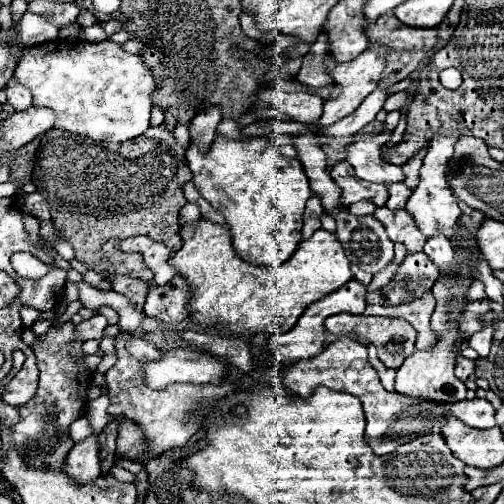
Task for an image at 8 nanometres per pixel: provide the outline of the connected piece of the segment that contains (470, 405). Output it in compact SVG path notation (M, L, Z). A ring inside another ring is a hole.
M486 399L458 401L450 407L450 413L474 429L490 429L496 425L496 419L494 419L496 411Z

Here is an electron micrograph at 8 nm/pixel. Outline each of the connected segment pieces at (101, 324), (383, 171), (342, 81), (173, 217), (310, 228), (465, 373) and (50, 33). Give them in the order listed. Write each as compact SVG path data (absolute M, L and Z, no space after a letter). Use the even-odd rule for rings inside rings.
M94 313L90 319L86 321L80 321L74 331L74 339L76 341L88 341L88 339L102 339L102 331L106 327L106 317L100 315L100 313Z
M396 110L387 114L384 121L384 131L378 137L372 137L368 141L354 141L350 145L346 145L346 161L350 161L350 165L354 167L356 175L364 181L372 181L372 183L404 183L406 175L400 167L390 165L386 161L380 159L380 145L392 141L392 133L399 123L401 111Z
M374 45L374 47L366 49L362 55L358 55L354 61L348 61L346 65L338 63L330 71L330 75L334 79L334 85L340 85L340 95L334 97L334 99L328 97L324 101L324 113L322 113L320 121L318 121L318 129L322 131L322 129L334 125L336 121L348 117L350 113L354 113L360 107L360 103L378 87L378 77L382 75L384 67L386 67L386 49L382 49L380 45Z
M166 125L150 127L142 137L118 143L114 147L110 145L110 149L102 147L102 143L90 141L88 137L62 133L60 129L50 129L42 135L32 173L32 183L36 185L36 191L42 193L42 197L50 205L54 229L62 235L62 239L72 243L76 259L82 265L86 265L86 269L92 269L102 277L122 275L120 267L116 267L116 261L112 261L112 253L116 253L116 249L102 249L102 227L110 225L114 241L122 241L130 235L148 235L152 241L164 243L170 251L178 251L182 247L182 223L178 211L186 205L182 185L190 179L192 173L186 165L184 149L174 141L174 133L168 131Z
M312 195L306 211L304 211L304 227L302 227L302 239L312 237L314 231L320 229L320 215L322 215L322 203L318 201L318 195Z
M458 357L458 365L456 365L456 377L460 379L460 381L466 381L472 373L474 373L474 369L476 369L476 363L472 361L472 359L466 359L466 357Z
M24 13L20 25L8 31L8 41L18 39L22 45L42 45L46 41L58 39L58 27L54 27L46 17L34 13Z

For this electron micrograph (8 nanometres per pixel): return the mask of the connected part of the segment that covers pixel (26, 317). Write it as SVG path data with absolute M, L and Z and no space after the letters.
M22 307L22 309L20 309L20 317L22 317L24 327L32 327L32 325L40 319L40 311L36 311L36 309L32 309L32 307Z

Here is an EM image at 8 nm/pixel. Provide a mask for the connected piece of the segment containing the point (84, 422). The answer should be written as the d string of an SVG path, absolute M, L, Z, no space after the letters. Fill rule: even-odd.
M78 417L78 421L74 421L72 425L70 425L70 437L74 439L74 443L80 443L80 441L84 441L88 435L92 435L94 431L92 431L92 427L90 427L90 423L88 423L88 419L86 417Z

